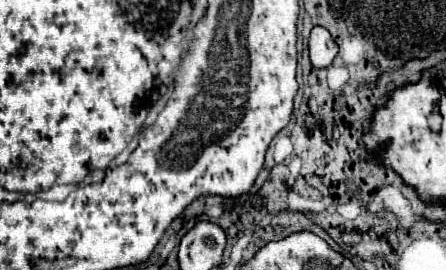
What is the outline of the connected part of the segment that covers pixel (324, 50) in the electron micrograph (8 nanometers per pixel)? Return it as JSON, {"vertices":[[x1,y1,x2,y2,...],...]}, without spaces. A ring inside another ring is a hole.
{"vertices":[[314,27,310,33,310,61,316,69,326,69,332,65,338,53,338,45,330,31,324,27]]}

